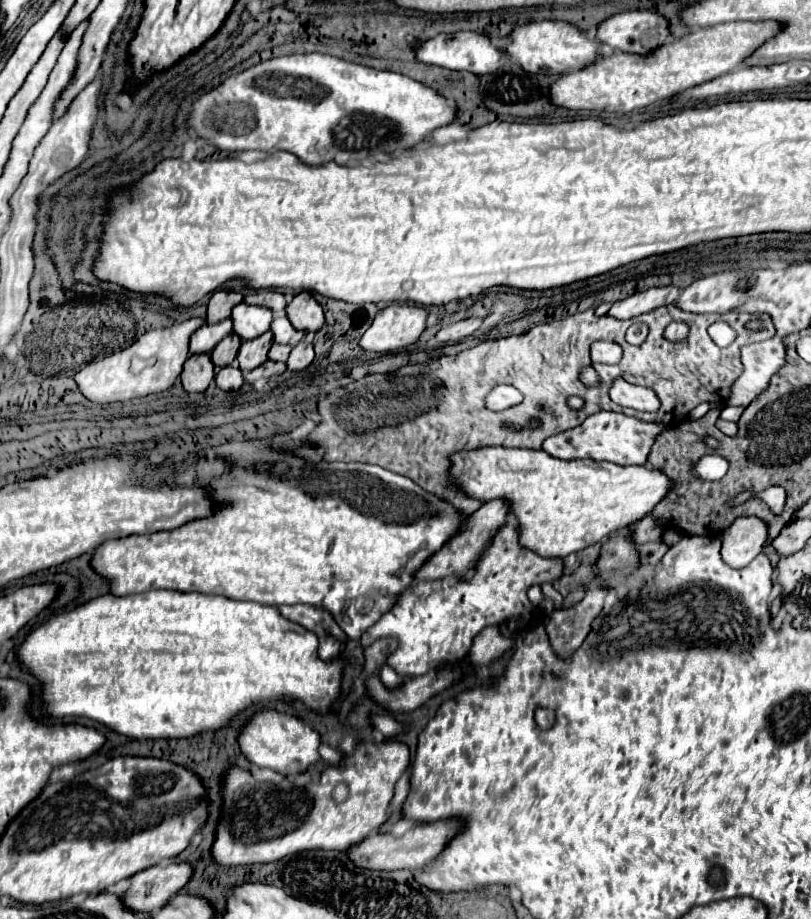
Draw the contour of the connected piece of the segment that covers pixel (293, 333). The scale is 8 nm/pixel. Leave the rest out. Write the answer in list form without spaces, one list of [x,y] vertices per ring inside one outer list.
[[[286,316],[276,318],[272,322],[272,328],[270,330],[274,332],[274,340],[278,344],[290,344],[290,346],[296,346],[304,338],[304,334],[306,334],[304,330],[296,330]]]

